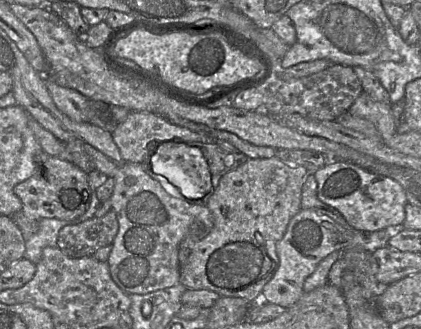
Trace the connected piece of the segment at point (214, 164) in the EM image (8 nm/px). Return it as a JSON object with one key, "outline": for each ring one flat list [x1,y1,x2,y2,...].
{"outline":[[197,141,184,142,190,146,198,147,203,152,211,172,212,189,215,191,220,179,229,171,244,164,248,157,241,152,229,152,216,143,203,143]]}

